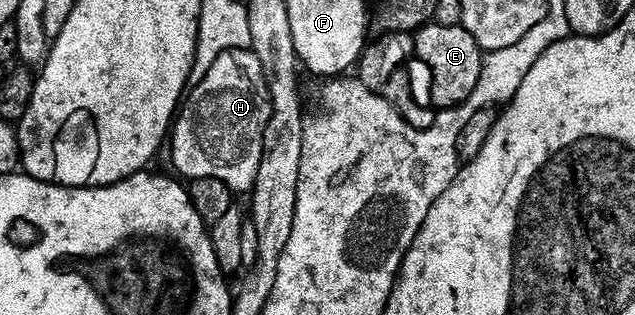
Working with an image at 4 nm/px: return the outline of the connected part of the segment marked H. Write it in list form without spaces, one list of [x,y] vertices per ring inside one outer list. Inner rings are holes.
[[[252,50],[245,51],[228,51],[222,52],[206,77],[202,79],[202,83],[197,88],[189,90],[186,98],[183,100],[182,106],[179,108],[178,114],[173,122],[170,132],[170,147],[172,143],[172,163],[181,171],[179,174],[185,180],[194,179],[217,179],[222,181],[234,193],[251,192],[256,186],[256,178],[258,177],[258,165],[262,165],[262,153],[264,152],[264,134],[266,133],[266,125],[270,121],[270,113],[272,112],[272,98],[268,96],[268,86],[264,80],[262,73],[262,61],[258,61],[258,57]]]

